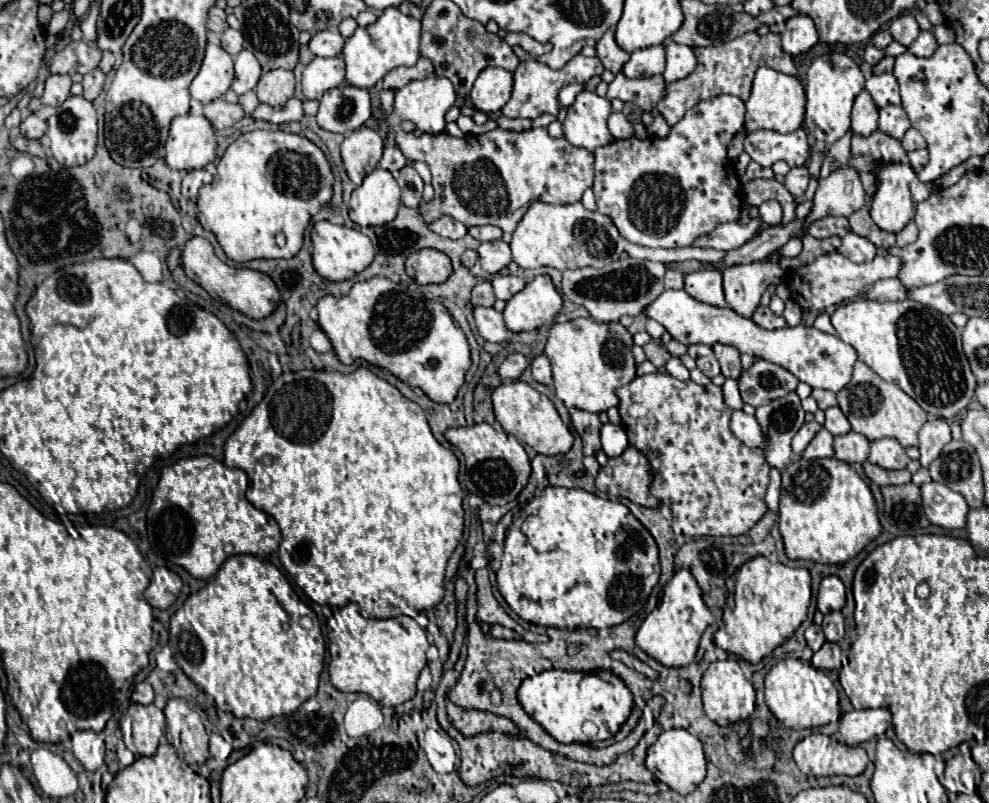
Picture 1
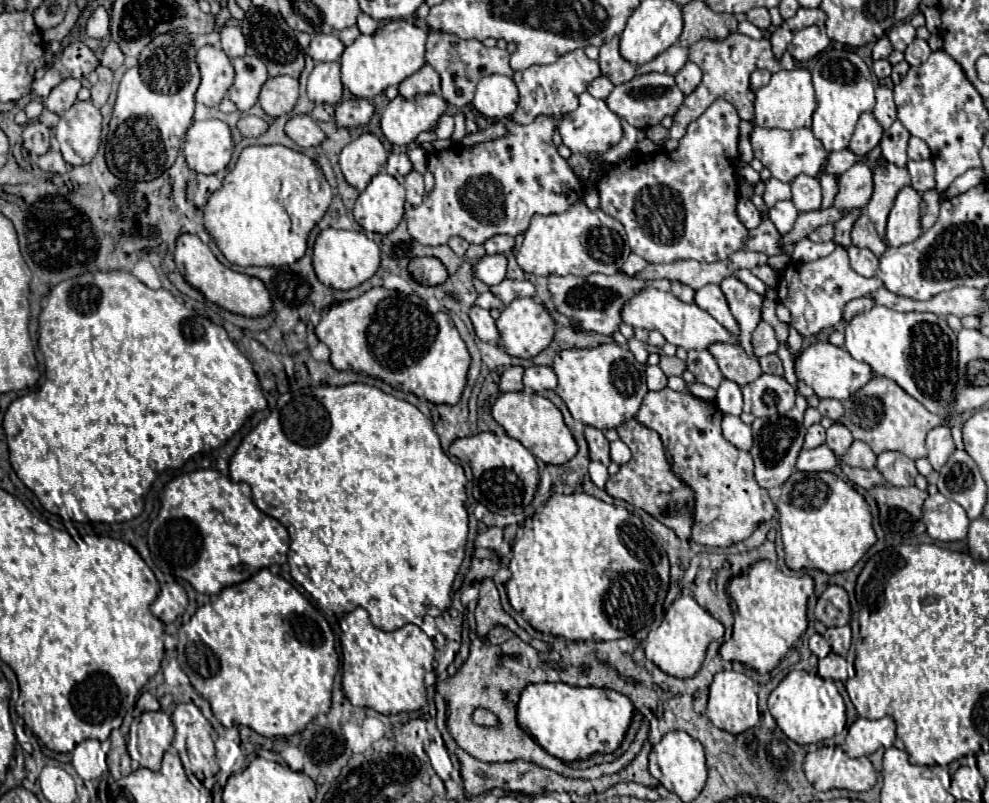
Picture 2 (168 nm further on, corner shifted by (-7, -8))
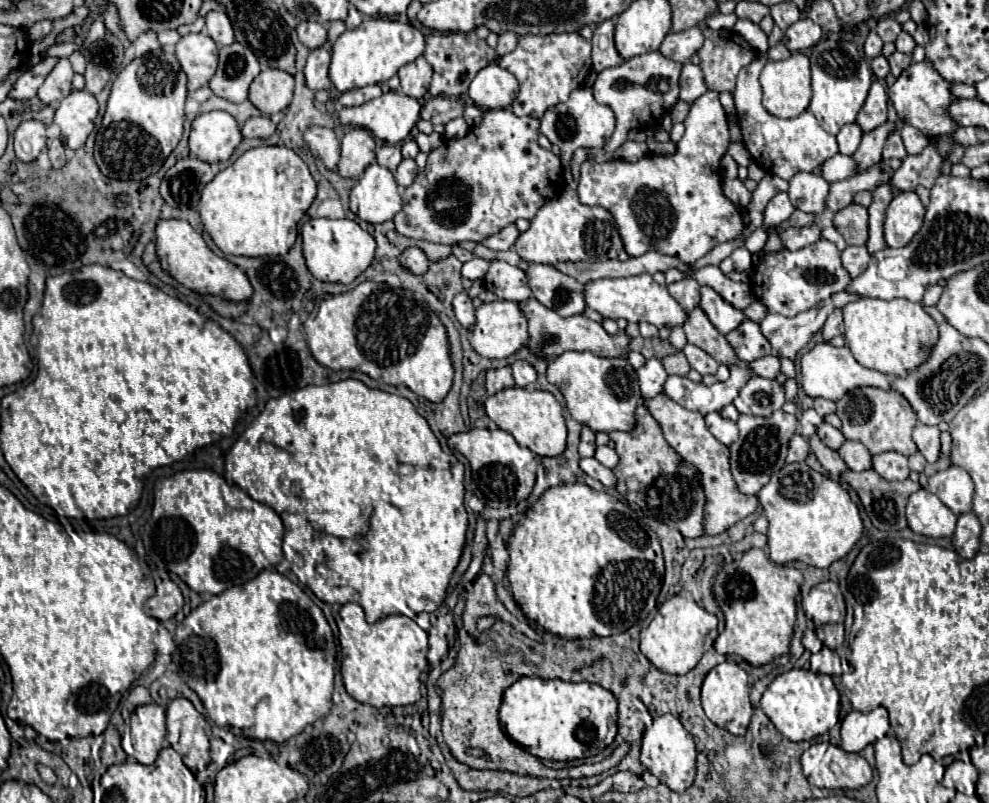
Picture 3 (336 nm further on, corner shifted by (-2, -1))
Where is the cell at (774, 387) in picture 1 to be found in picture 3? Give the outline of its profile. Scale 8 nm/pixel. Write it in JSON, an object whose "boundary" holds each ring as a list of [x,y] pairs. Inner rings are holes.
{"boundary":[[[752,377],[734,399],[734,407],[746,415],[770,417],[784,405],[784,387],[778,381]]]}

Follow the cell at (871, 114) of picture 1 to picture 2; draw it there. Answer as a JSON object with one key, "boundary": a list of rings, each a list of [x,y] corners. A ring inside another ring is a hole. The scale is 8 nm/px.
{"boundary":[[[871,112],[861,114],[857,126],[855,126],[855,134],[851,138],[849,150],[855,154],[869,154],[881,140],[883,136],[883,128],[881,124],[875,120],[875,116]]]}

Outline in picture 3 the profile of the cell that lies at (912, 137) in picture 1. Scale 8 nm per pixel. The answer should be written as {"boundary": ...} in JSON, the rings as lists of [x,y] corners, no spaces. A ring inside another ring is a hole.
{"boundary":[[[904,125],[904,127],[900,129],[900,135],[902,135],[902,141],[904,141],[906,151],[908,151],[910,155],[922,153],[922,149],[928,145],[928,137],[926,137],[922,131],[918,131],[916,127],[912,127],[912,125]]]}

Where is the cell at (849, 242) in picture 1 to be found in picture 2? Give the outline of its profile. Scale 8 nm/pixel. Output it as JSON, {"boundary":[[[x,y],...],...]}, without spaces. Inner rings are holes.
{"boundary":[[[851,246],[847,248],[849,252],[849,260],[851,260],[851,268],[861,274],[861,276],[873,276],[877,266],[879,266],[879,258],[869,250],[869,248],[857,248]]]}

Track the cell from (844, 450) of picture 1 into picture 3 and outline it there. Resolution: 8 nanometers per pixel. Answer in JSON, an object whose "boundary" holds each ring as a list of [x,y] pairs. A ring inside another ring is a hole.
{"boundary":[[[846,441],[840,449],[838,449],[840,457],[844,459],[846,467],[850,471],[866,471],[872,469],[872,455],[868,453],[868,449],[862,443],[856,441]]]}

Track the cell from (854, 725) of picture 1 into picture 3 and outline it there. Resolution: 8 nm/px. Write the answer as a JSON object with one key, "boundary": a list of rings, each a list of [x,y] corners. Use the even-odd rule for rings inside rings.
{"boundary":[[[884,707],[872,709],[870,713],[852,711],[842,719],[842,743],[840,747],[848,753],[860,753],[866,745],[888,735],[888,711]]]}

